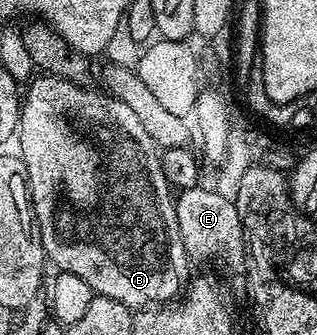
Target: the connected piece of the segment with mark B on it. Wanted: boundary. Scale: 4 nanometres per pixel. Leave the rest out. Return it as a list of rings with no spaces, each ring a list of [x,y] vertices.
[[[38,76],[38,79],[31,84],[30,87],[25,87],[24,97],[22,98],[22,112],[18,115],[18,129],[16,131],[16,143],[18,142],[17,149],[20,151],[20,157],[23,164],[26,166],[26,184],[30,187],[30,205],[34,207],[34,221],[38,224],[38,234],[42,237],[42,246],[46,250],[47,259],[51,263],[54,262],[58,265],[57,269],[63,274],[71,274],[72,276],[80,276],[80,280],[84,280],[84,284],[88,284],[95,292],[95,295],[103,294],[108,296],[112,300],[120,300],[120,304],[131,308],[157,308],[163,304],[170,304],[175,301],[187,289],[188,279],[191,277],[192,271],[190,271],[190,265],[192,265],[191,259],[187,257],[185,252],[184,243],[180,238],[180,229],[177,227],[175,195],[172,193],[172,187],[170,181],[164,176],[162,171],[162,160],[160,157],[160,147],[152,140],[152,137],[148,136],[147,131],[143,125],[140,124],[139,117],[128,108],[125,102],[116,99],[110,93],[103,92],[98,88],[91,88],[88,86],[77,86],[72,84],[68,80],[63,78],[55,78],[53,76]]]

